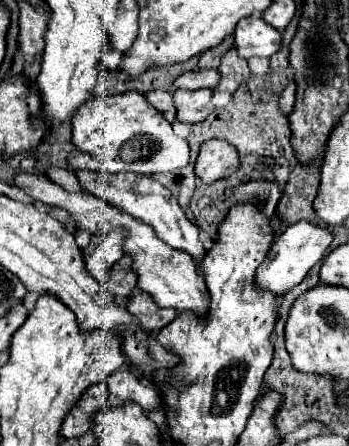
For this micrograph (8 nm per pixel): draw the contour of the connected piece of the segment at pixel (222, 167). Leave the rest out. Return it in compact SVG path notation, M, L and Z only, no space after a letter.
M209 139L201 145L197 163L195 163L195 175L203 183L213 183L217 179L229 177L241 167L239 153L231 143L223 139Z

